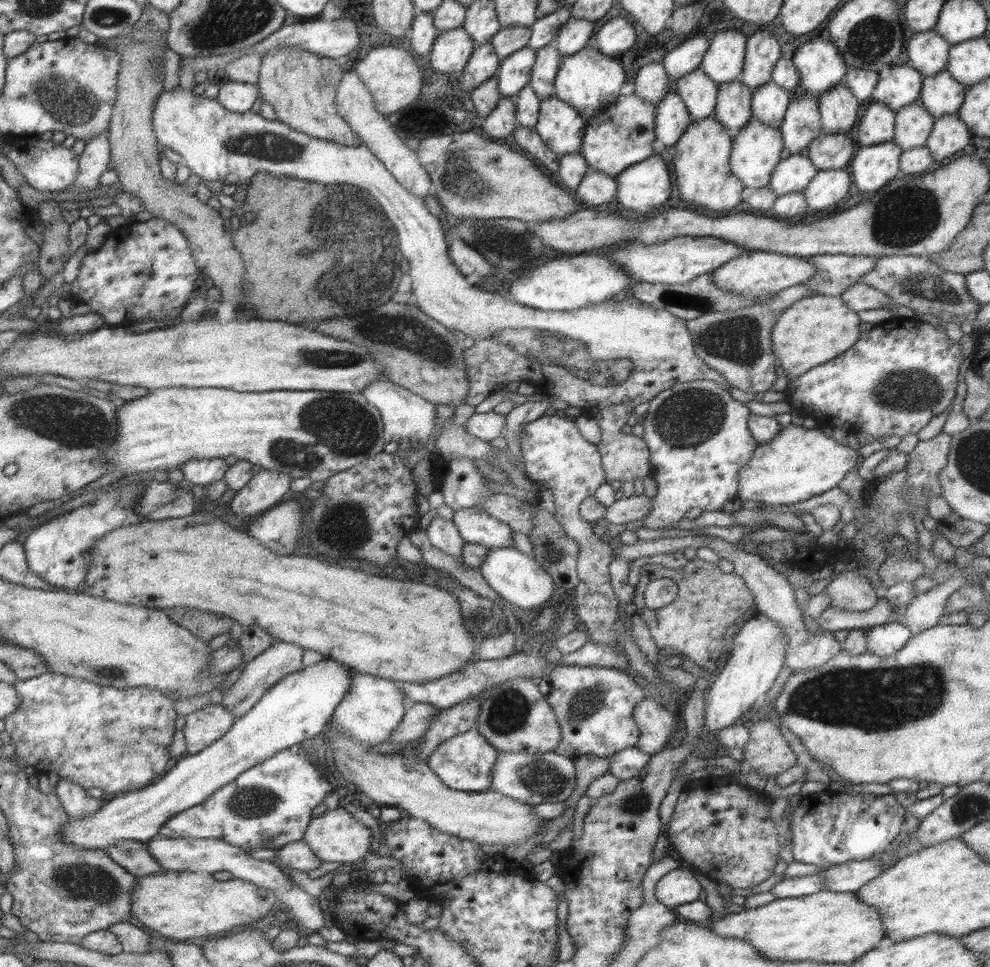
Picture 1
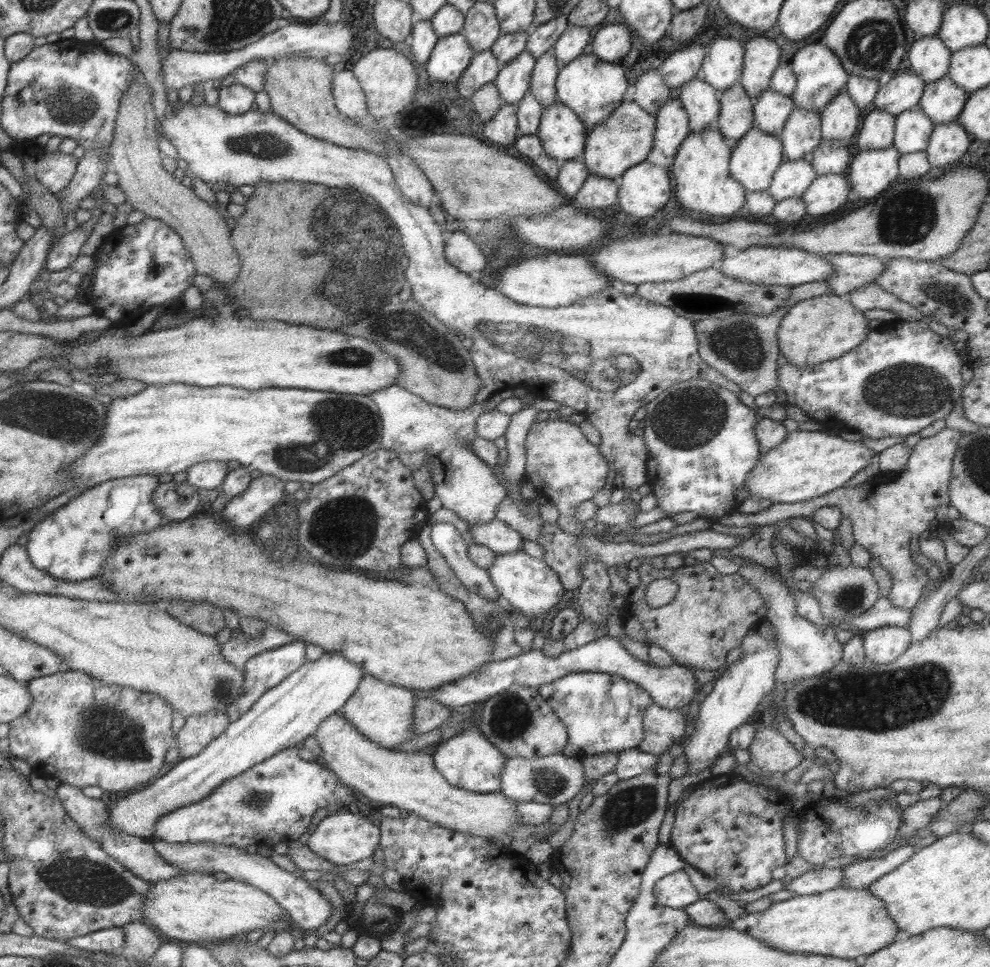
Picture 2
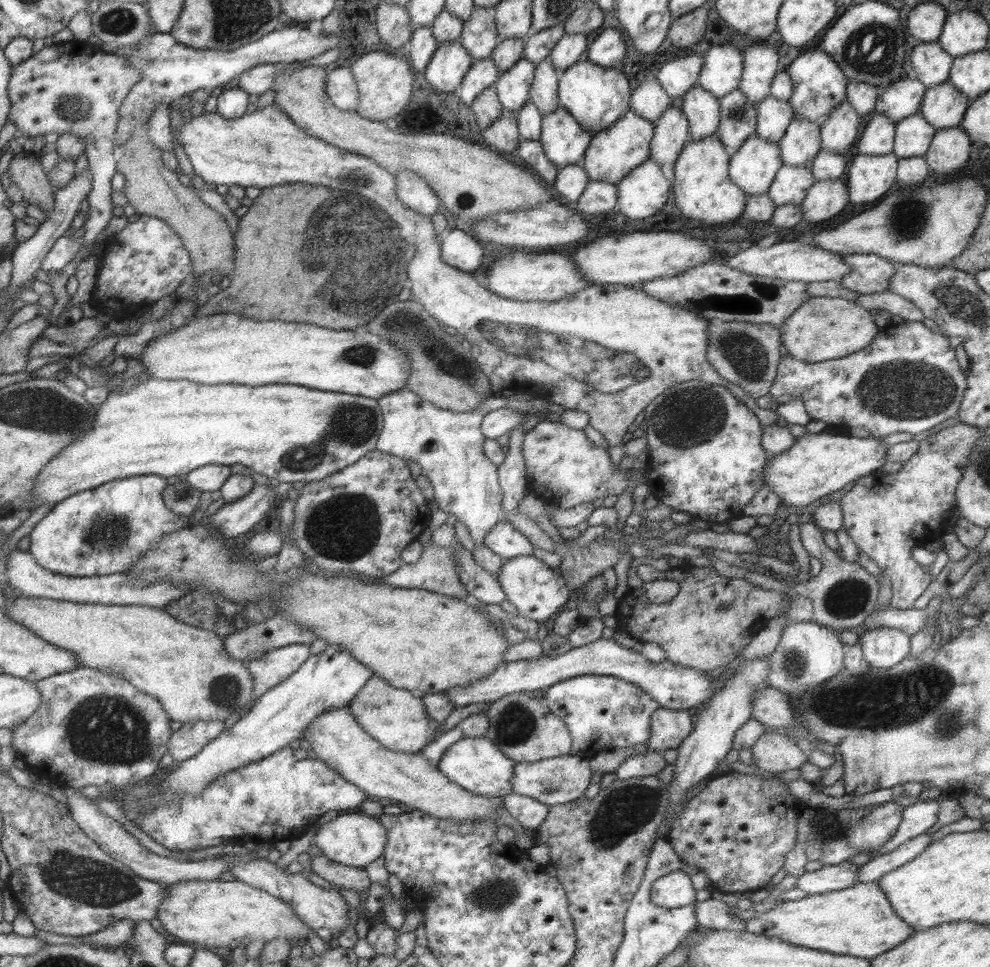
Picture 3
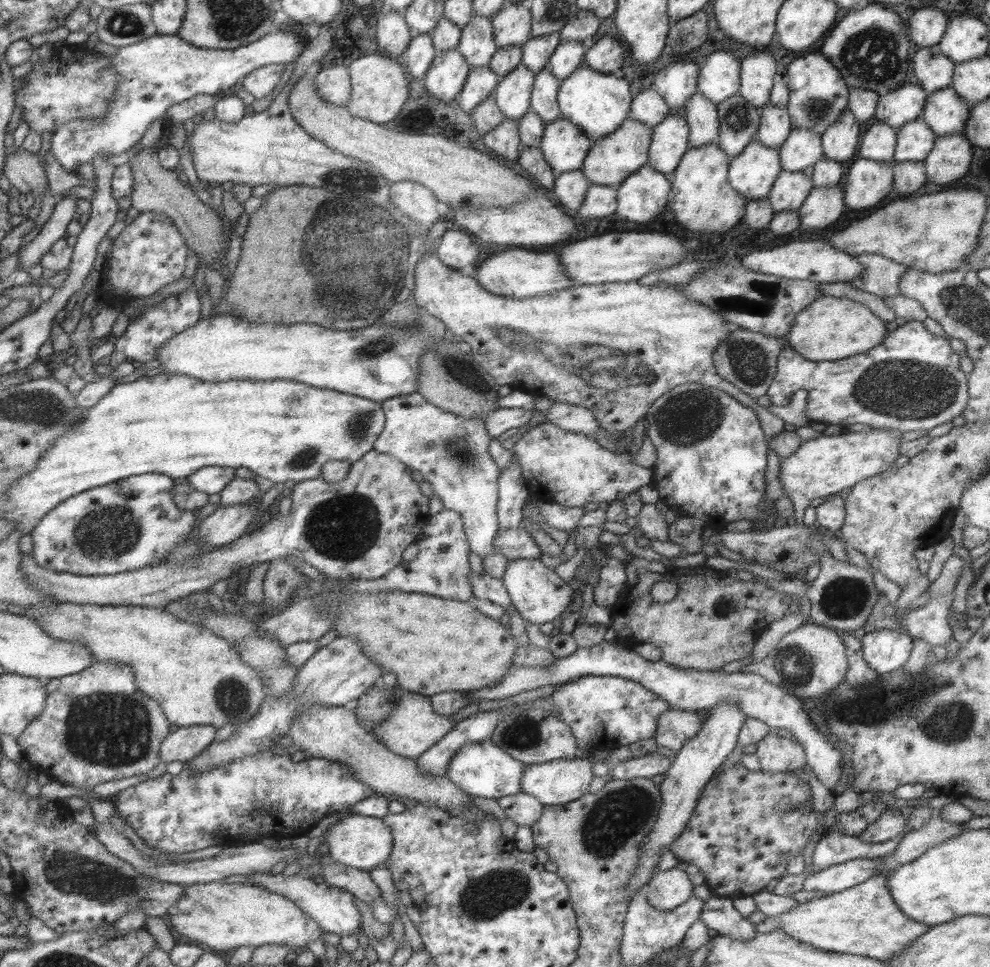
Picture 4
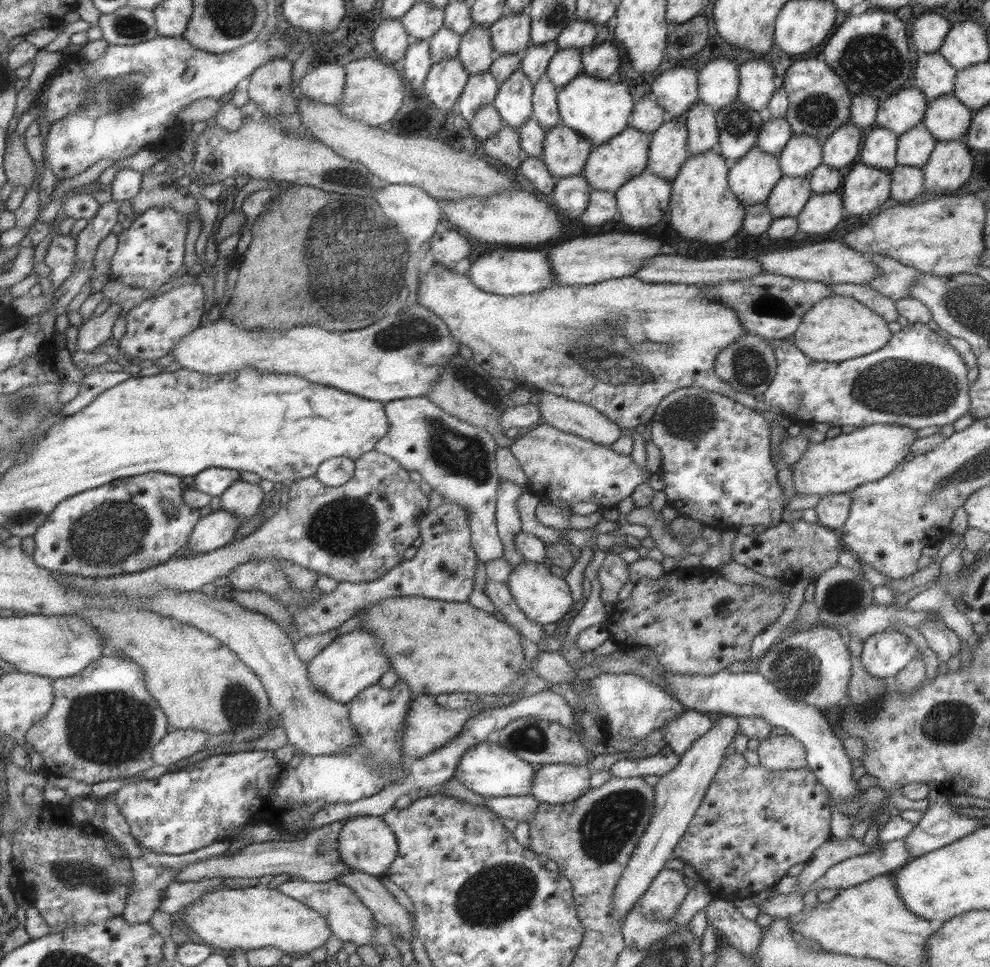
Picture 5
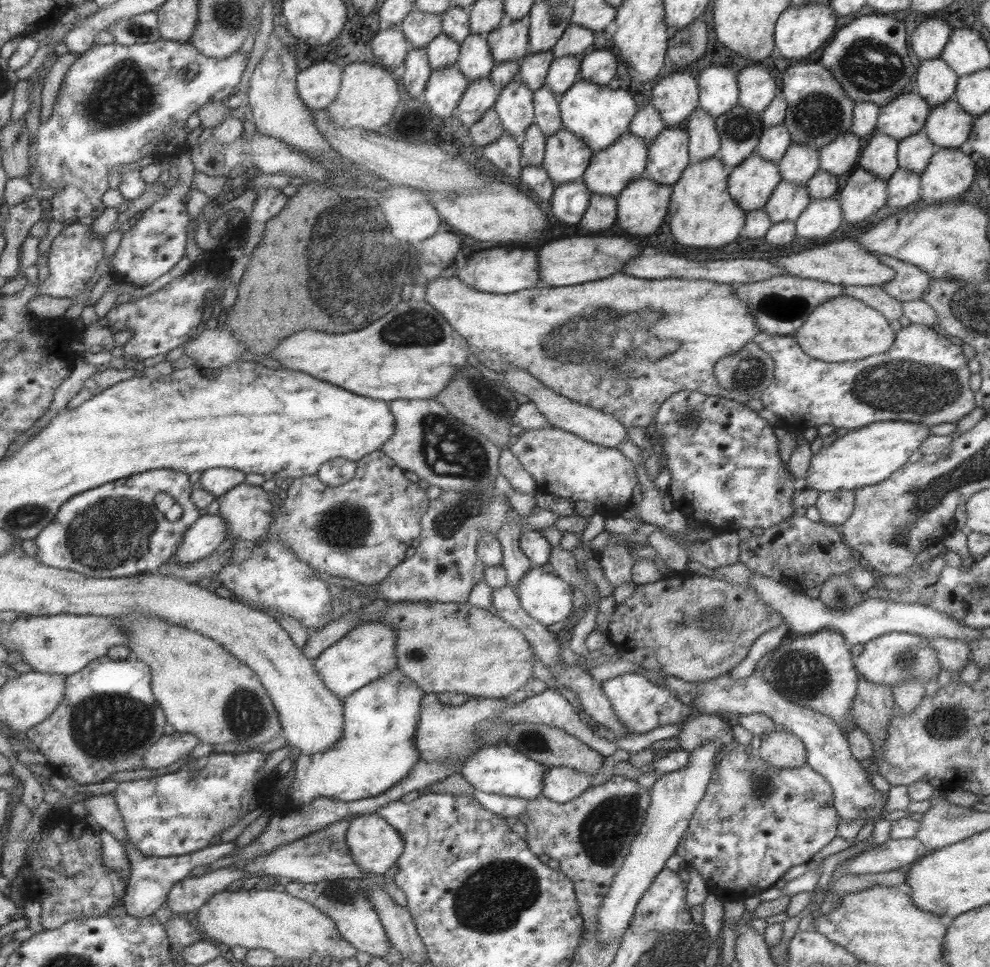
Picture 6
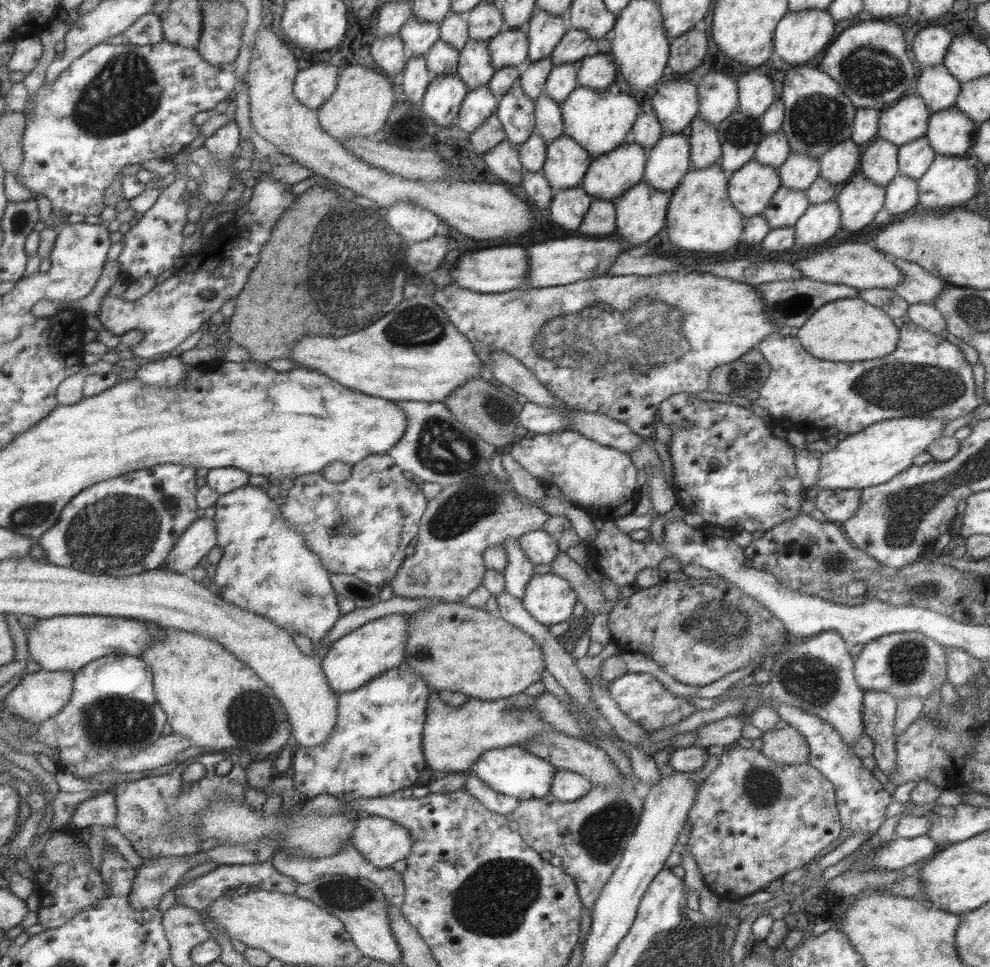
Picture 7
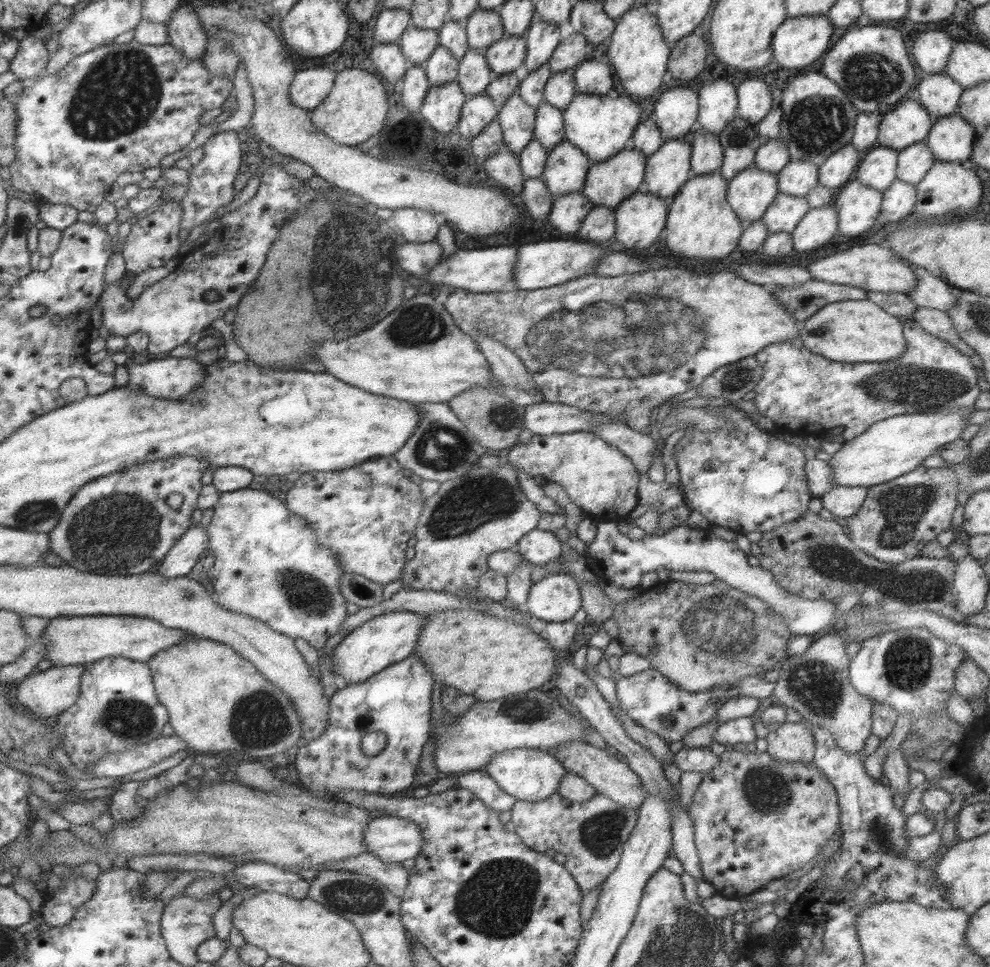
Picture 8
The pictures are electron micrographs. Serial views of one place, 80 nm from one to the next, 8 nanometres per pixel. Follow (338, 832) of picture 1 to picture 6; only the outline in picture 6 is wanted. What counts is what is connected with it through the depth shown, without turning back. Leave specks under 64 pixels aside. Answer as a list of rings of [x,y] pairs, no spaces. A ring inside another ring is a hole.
[[[375,813],[361,814],[350,818],[344,839],[348,853],[353,859],[353,865],[359,867],[361,872],[369,874],[387,872],[391,865],[395,864],[395,860],[398,860],[403,848],[403,841],[399,833],[392,826],[389,826],[386,820],[383,820]]]

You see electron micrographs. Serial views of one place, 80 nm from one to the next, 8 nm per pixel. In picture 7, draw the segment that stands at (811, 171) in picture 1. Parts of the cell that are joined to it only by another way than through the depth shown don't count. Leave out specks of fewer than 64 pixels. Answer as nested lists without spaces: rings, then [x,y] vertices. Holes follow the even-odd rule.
[[[780,185],[777,192],[769,199],[762,215],[771,229],[780,226],[794,226],[808,206],[809,201],[804,192]]]

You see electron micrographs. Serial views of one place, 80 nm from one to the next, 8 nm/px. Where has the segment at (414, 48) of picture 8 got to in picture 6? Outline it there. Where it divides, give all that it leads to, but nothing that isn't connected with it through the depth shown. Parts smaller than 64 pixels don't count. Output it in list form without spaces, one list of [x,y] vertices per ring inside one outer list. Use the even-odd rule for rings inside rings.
[[[414,6],[403,17],[398,27],[411,47],[424,47],[442,31],[442,15],[428,13]]]

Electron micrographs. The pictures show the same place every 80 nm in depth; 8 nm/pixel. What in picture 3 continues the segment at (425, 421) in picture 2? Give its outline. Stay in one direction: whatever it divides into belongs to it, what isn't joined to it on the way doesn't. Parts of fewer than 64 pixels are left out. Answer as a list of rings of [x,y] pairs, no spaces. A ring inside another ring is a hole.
[[[406,388],[377,397],[383,424],[375,449],[388,452],[397,458],[414,460],[420,472],[433,487],[433,498],[440,510],[452,514],[463,523],[475,545],[483,545],[485,533],[501,520],[502,490],[498,483],[497,466],[485,458],[481,443],[485,440],[480,431],[483,415],[490,410],[505,407],[509,402],[532,404],[518,395],[503,397],[491,394],[477,408],[453,412],[436,408]]]

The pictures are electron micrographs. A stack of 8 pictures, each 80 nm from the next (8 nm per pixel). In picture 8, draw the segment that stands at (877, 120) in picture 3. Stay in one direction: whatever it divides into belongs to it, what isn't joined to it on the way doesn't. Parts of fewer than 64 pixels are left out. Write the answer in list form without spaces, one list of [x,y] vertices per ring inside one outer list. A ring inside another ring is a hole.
[[[877,145],[862,153],[853,178],[867,188],[883,192],[896,180],[897,151]]]

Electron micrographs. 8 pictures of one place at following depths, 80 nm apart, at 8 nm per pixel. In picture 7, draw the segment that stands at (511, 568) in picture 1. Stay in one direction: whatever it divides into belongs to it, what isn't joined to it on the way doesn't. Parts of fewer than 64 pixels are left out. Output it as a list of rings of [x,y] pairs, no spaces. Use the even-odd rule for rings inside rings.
[[[551,572],[533,573],[520,600],[523,609],[547,627],[573,617],[573,606],[577,601],[572,586]]]

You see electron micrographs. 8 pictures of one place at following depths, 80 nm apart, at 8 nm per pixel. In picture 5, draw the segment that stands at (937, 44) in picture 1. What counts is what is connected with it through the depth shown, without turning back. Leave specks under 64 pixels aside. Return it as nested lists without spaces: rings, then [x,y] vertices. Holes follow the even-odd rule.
[[[938,51],[918,53],[913,61],[913,72],[914,86],[925,95],[928,102],[952,92],[956,70]]]

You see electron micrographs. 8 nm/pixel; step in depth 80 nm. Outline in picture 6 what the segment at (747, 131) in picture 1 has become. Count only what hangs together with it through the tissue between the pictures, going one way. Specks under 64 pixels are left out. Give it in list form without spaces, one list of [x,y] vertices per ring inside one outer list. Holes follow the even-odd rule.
[[[749,155],[741,164],[729,168],[727,191],[744,212],[764,206],[765,201],[781,182],[778,163],[759,155]]]

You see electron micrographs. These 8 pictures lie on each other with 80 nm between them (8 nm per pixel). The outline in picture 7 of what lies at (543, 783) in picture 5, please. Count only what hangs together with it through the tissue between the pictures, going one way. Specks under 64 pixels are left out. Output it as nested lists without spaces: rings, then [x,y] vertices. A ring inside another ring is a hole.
[[[557,768],[550,780],[549,793],[565,802],[581,798],[592,786],[590,780],[584,776]]]

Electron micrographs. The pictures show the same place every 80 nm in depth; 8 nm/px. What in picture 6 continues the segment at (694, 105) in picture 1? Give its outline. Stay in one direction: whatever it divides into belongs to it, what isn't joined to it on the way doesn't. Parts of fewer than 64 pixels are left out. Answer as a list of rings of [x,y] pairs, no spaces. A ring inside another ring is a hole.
[[[698,106],[687,116],[689,163],[699,162],[713,157],[720,146],[714,118],[705,114]]]

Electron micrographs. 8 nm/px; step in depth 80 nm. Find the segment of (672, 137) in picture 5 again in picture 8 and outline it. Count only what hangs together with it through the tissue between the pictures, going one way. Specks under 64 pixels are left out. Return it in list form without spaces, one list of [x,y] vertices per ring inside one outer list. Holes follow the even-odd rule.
[[[683,138],[664,140],[657,152],[646,157],[642,189],[669,200],[691,176],[690,145]]]

